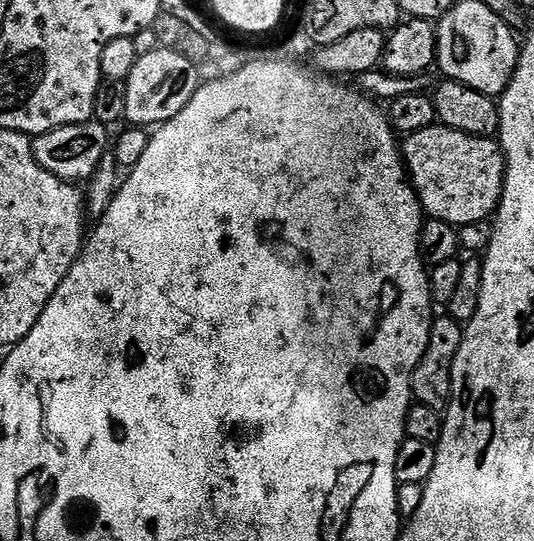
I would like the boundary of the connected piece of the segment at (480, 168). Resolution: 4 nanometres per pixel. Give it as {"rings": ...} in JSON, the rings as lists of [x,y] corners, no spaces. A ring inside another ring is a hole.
{"rings":[[[443,126],[418,130],[403,137],[402,164],[410,177],[411,187],[416,193],[416,199],[420,201],[421,209],[431,219],[461,226],[460,224],[480,224],[495,213],[500,202],[500,192],[504,188],[504,158],[495,139],[467,136],[465,132]]]}

